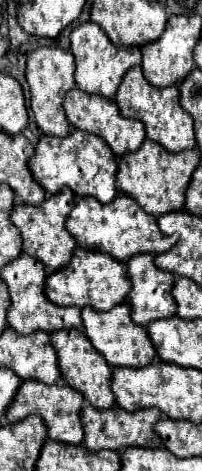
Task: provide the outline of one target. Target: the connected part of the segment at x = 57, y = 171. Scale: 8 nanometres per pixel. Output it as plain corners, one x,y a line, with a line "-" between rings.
73,129
67,137
43,135
35,147
35,155
29,161
35,181
51,195
59,193
63,187
71,187
77,197
99,197
99,201
113,201
117,191
117,159
109,145
87,131

